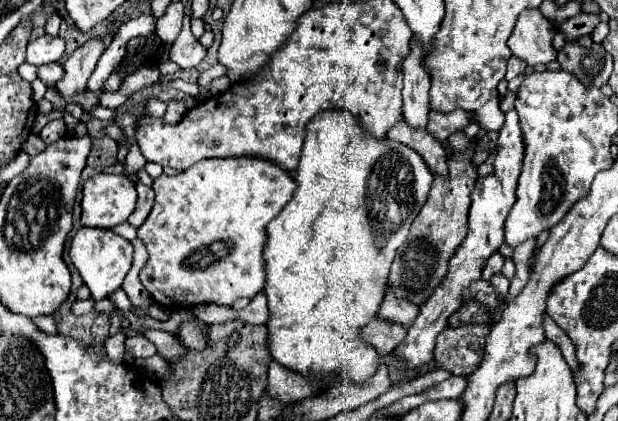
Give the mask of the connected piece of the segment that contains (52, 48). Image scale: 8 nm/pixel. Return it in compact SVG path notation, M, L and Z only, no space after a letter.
M43 35L27 45L27 63L33 63L39 67L45 63L59 61L63 53L65 53L65 41L61 37Z

